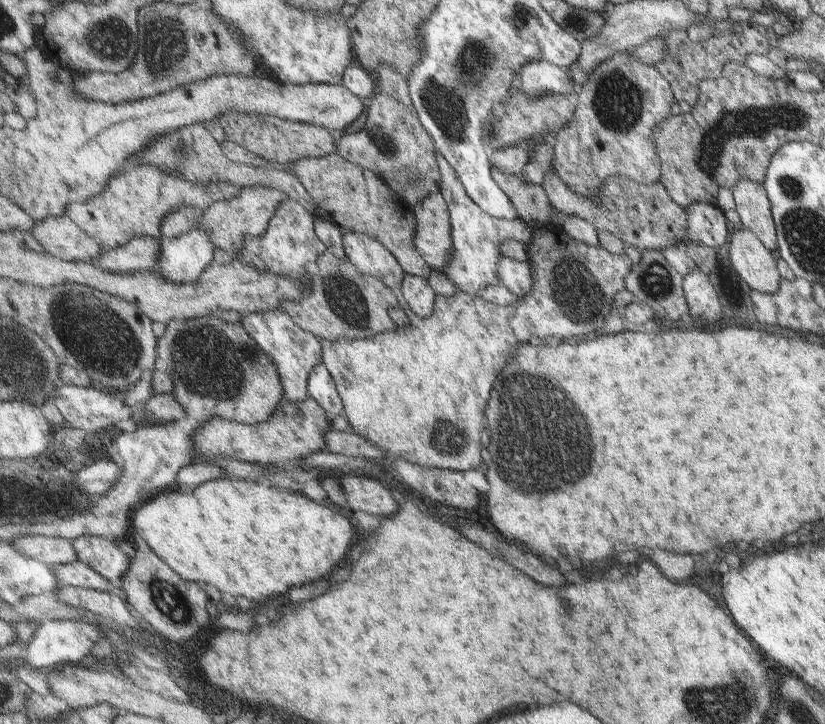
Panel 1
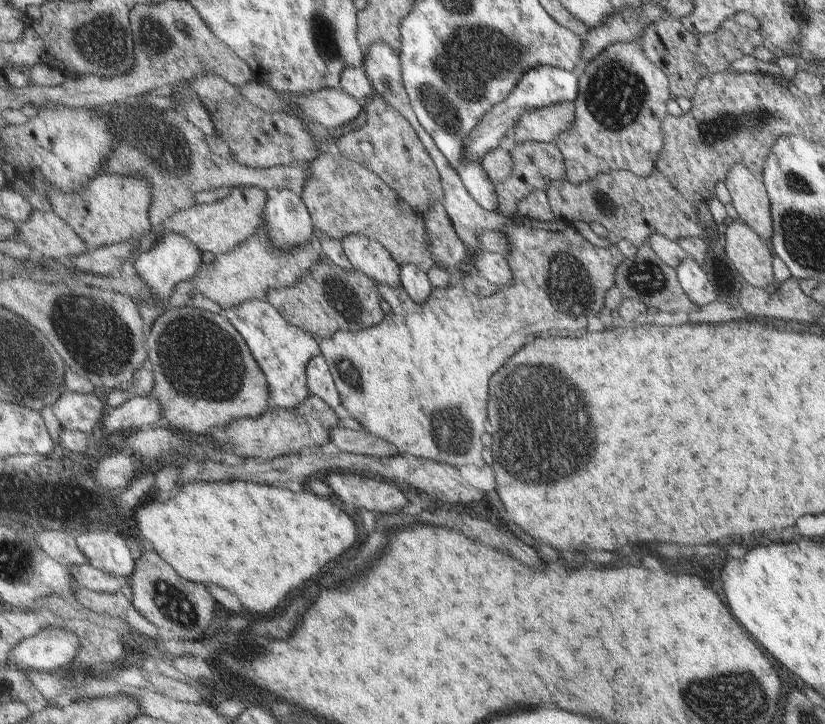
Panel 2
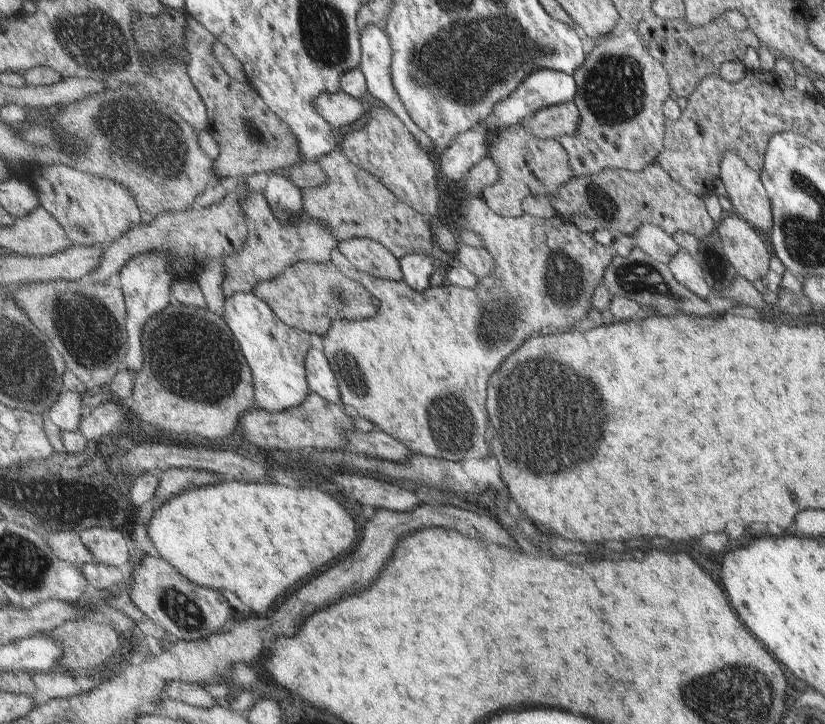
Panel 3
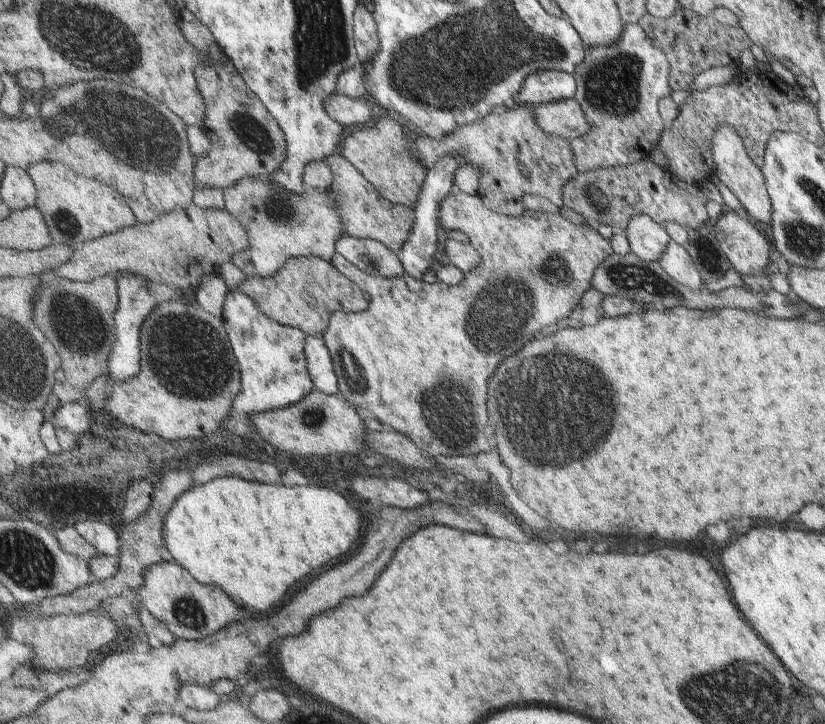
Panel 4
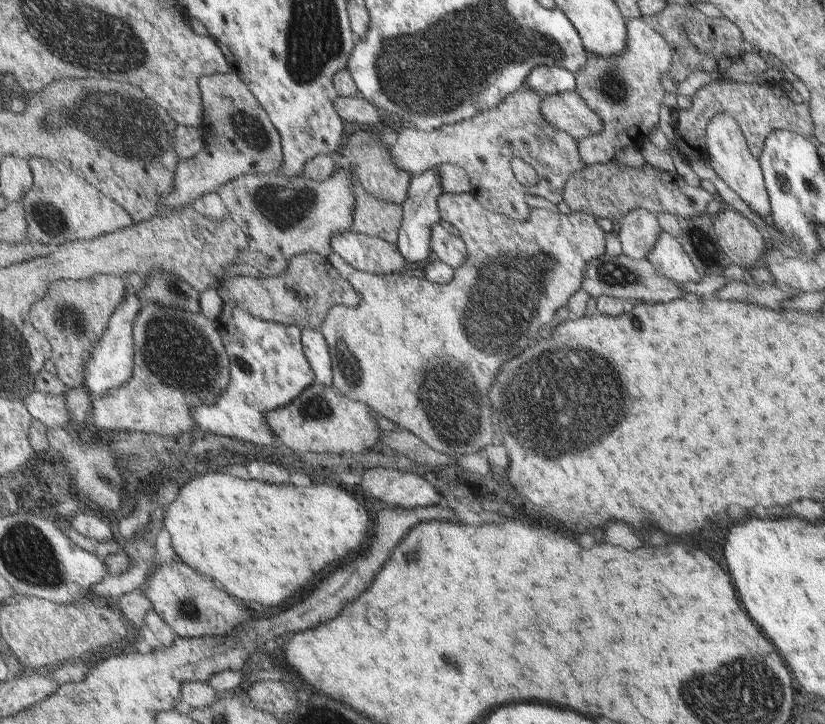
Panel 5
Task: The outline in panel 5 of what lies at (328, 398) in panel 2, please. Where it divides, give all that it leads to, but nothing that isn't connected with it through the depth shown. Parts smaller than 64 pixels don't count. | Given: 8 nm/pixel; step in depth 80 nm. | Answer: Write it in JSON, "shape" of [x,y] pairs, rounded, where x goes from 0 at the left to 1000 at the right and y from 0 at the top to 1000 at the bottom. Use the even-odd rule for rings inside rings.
{"shape":[[[367,456],[367,474],[375,500],[388,532],[406,536],[405,511],[400,481],[389,456]]]}

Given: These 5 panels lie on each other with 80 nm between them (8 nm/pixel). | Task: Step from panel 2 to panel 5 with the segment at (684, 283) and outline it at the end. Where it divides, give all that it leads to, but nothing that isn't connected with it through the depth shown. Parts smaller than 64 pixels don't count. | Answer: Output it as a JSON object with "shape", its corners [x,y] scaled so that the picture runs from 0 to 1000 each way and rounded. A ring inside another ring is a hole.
{"shape":[[[807,320],[799,325],[782,358],[792,366],[792,370],[795,370],[796,376],[804,377],[816,390],[822,392],[847,390],[848,377],[829,341],[824,338],[824,331],[811,326]]]}

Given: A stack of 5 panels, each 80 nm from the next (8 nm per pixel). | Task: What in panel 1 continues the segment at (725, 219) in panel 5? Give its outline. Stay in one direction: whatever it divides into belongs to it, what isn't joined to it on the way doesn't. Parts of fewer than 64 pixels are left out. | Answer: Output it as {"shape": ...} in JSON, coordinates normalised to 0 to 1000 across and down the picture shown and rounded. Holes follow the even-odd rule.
{"shape":[[[890,316],[881,331],[884,359],[907,398],[931,407],[942,403],[944,378],[931,341],[912,319]]]}

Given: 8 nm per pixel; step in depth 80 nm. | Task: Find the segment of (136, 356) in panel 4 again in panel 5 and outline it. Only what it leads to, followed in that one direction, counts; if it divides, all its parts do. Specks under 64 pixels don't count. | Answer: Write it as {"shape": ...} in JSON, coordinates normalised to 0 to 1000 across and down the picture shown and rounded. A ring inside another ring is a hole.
{"shape":[[[158,391],[150,416],[144,421],[141,431],[137,432],[136,443],[128,456],[127,464],[120,471],[114,481],[114,488],[104,503],[103,532],[116,554],[127,543],[137,537],[149,535],[161,522],[162,510],[165,508],[165,470],[162,468],[162,450],[166,438],[173,428],[176,414],[166,406],[166,401]]]}

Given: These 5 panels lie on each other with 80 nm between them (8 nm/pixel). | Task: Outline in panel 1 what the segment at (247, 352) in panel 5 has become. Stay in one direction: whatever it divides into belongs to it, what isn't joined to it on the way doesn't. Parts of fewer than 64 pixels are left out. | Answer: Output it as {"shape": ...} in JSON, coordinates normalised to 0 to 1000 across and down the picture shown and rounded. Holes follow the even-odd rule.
{"shape":[[[343,428],[320,430],[293,436],[295,449],[302,461],[327,489],[335,500],[345,535],[343,554],[366,554],[376,547],[375,518],[383,506],[393,500],[392,470],[379,459],[371,457],[353,435]]]}

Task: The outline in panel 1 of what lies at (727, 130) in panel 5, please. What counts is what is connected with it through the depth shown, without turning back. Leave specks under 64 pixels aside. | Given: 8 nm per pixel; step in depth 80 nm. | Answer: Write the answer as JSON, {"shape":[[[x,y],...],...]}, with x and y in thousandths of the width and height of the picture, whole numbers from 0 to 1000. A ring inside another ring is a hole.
{"shape":[[[899,247],[884,258],[890,276],[890,290],[896,298],[899,315],[912,319],[932,345],[941,348],[942,331],[935,282],[926,258]]]}

